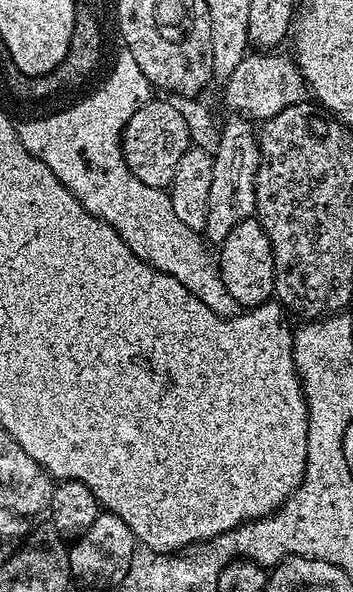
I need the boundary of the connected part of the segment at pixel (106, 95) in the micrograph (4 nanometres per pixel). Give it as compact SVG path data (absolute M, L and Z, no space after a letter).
M125 52L120 59L120 68L111 68L102 81L104 84L90 92L81 103L45 119L21 122L18 130L22 145L44 161L54 177L78 197L87 211L110 224L139 259L182 281L182 285L186 285L198 301L214 309L214 313L237 314L234 297L230 297L226 285L222 285L217 256L208 252L209 244L174 213L167 190L142 185L124 160L124 124L154 98L152 83L146 73L142 73L138 61L134 61L134 53Z

